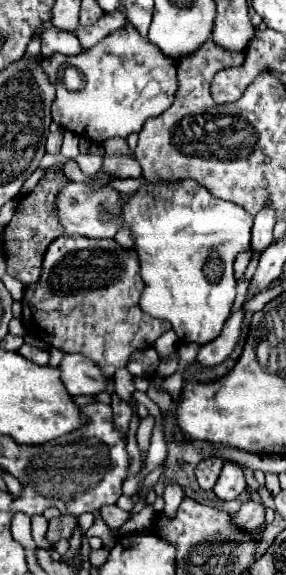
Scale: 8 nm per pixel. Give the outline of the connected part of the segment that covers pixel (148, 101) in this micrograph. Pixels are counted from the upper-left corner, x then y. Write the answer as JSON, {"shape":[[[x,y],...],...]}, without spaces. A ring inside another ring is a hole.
{"shape":[[[130,22],[106,36],[92,50],[84,50],[80,56],[54,56],[52,60],[42,60],[42,68],[56,88],[52,120],[92,142],[104,142],[114,136],[126,138],[132,132],[140,132],[148,118],[156,118],[172,106],[178,90],[176,62],[164,58],[154,44],[136,34]],[[68,66],[76,66],[82,76],[82,88],[76,92],[68,90],[64,82]]]}

